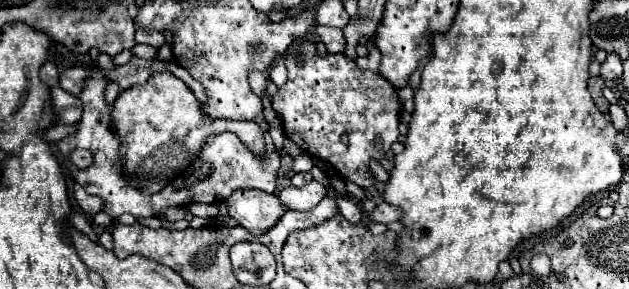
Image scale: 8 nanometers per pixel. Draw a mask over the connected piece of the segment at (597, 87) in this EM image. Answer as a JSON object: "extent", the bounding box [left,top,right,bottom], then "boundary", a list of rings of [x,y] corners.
{"extent":[589,76,609,112],"boundary":[[[595,76],[595,78],[591,78],[591,80],[589,80],[589,92],[591,92],[593,102],[597,104],[597,108],[599,108],[601,112],[607,112],[609,102],[607,102],[607,100],[605,100],[605,96],[603,96],[603,88],[605,88],[605,78]]]}

